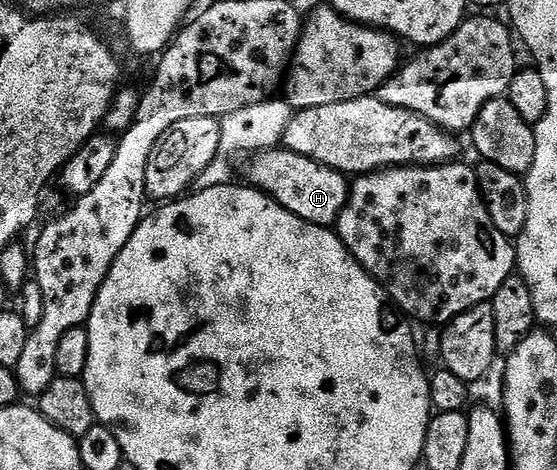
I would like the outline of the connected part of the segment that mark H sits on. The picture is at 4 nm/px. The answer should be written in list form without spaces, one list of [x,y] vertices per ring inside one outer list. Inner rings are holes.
[[[287,149],[259,151],[247,160],[244,175],[251,186],[263,191],[279,207],[302,217],[302,221],[331,228],[339,219],[348,200],[349,180],[343,171],[335,171],[310,157],[302,157]]]

